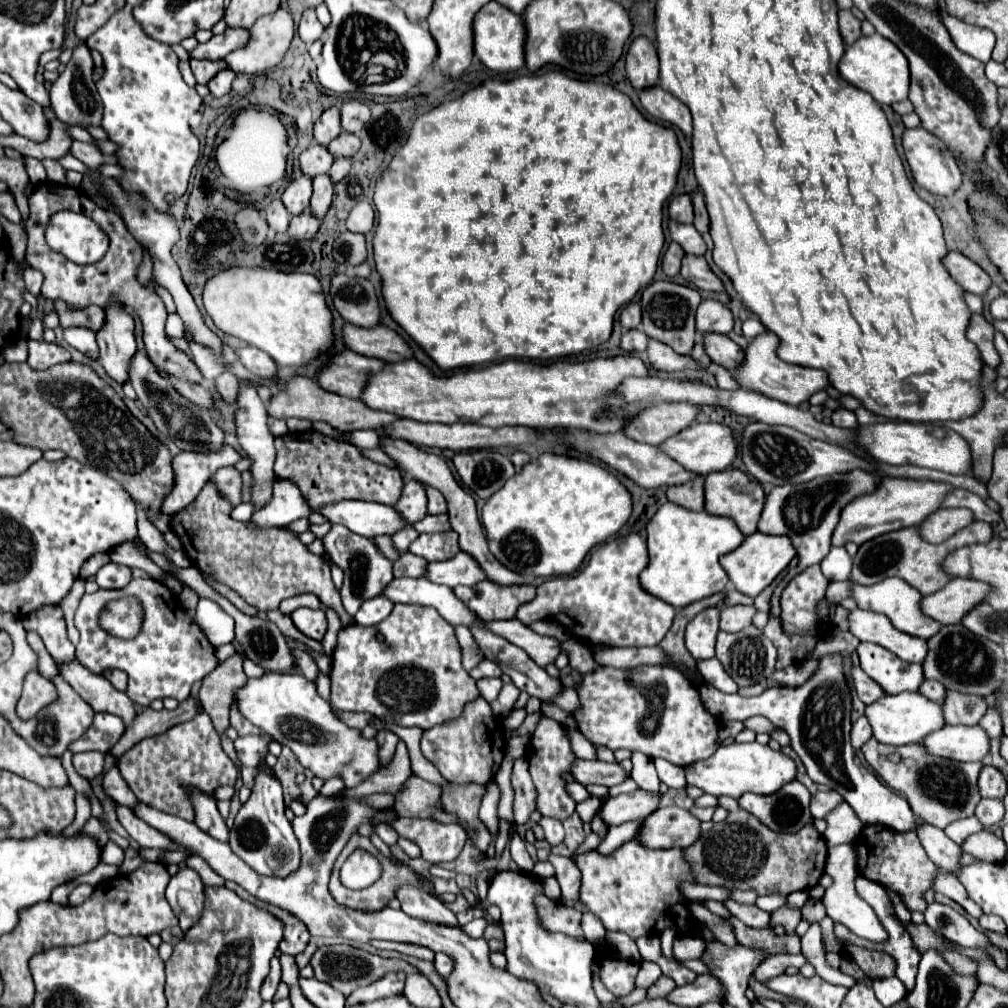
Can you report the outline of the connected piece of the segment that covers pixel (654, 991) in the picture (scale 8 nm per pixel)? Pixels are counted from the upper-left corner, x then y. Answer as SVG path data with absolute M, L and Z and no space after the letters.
M662 975L647 991L647 1000L665 997L676 987L675 982L668 976Z

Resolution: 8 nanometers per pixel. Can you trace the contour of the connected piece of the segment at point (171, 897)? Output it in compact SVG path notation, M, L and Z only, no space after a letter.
M182 864L180 872L166 888L166 900L172 906L182 932L188 932L188 928L198 922L204 910L204 886L200 876Z

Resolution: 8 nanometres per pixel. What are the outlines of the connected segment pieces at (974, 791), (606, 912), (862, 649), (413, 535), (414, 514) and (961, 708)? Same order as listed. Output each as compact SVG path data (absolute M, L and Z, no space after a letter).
M870 738L862 746L862 754L866 762L876 770L876 774L894 790L902 792L908 800L912 812L922 818L926 824L932 824L944 830L950 822L958 818L968 818L974 814L976 804L980 802L978 794L978 774L982 764L980 762L952 762L944 758L930 758L920 744L910 746L886 746Z
M626 842L622 848L618 848L612 856L602 856L596 850L576 856L576 866L582 872L582 888L580 888L580 900L588 906L590 912L594 912L606 930L612 932L624 932L630 938L638 936L658 936L664 928L674 928L678 934L692 934L694 924L690 920L690 910L686 906L686 900L678 892L678 884L684 880L692 882L690 864L684 860L682 850L648 850L634 842Z
M860 642L856 654L860 668L884 690L884 694L916 692L920 688L920 682L924 680L920 664L904 662L882 646Z
M404 528L404 530L400 530L400 532L396 532L396 534L390 536L390 540L392 540L392 544L394 544L394 550L398 550L400 554L404 554L404 552L408 550L408 546L410 546L416 538L418 538L418 532L416 532L414 528Z
M408 480L404 484L400 502L396 502L394 508L400 514L400 518L408 524L414 524L416 520L424 518L428 512L426 512L426 492L424 492L422 482Z
M948 692L944 702L944 720L946 724L964 724L976 726L986 712L986 702L982 696Z

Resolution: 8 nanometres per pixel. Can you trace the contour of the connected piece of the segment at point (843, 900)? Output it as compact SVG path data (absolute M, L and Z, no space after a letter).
M842 844L842 846L834 846L828 850L828 860L826 860L826 874L832 878L832 886L826 888L822 902L826 908L826 916L832 918L834 924L844 924L852 934L866 938L870 942L886 942L888 940L888 932L884 930L884 926L880 924L876 912L868 906L868 902L864 902L858 894L856 894L856 854L854 854L854 846L852 844Z

